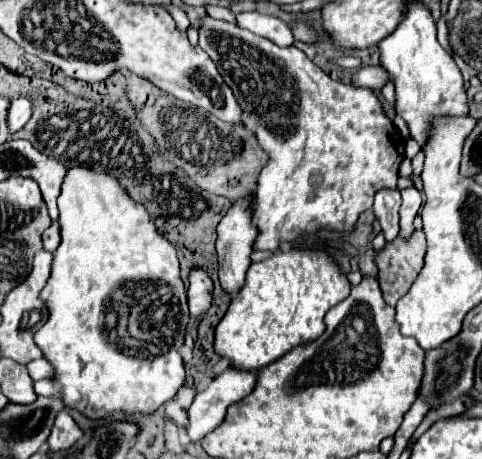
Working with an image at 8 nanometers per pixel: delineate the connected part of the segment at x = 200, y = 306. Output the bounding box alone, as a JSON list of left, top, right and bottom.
[187,269,213,317]

